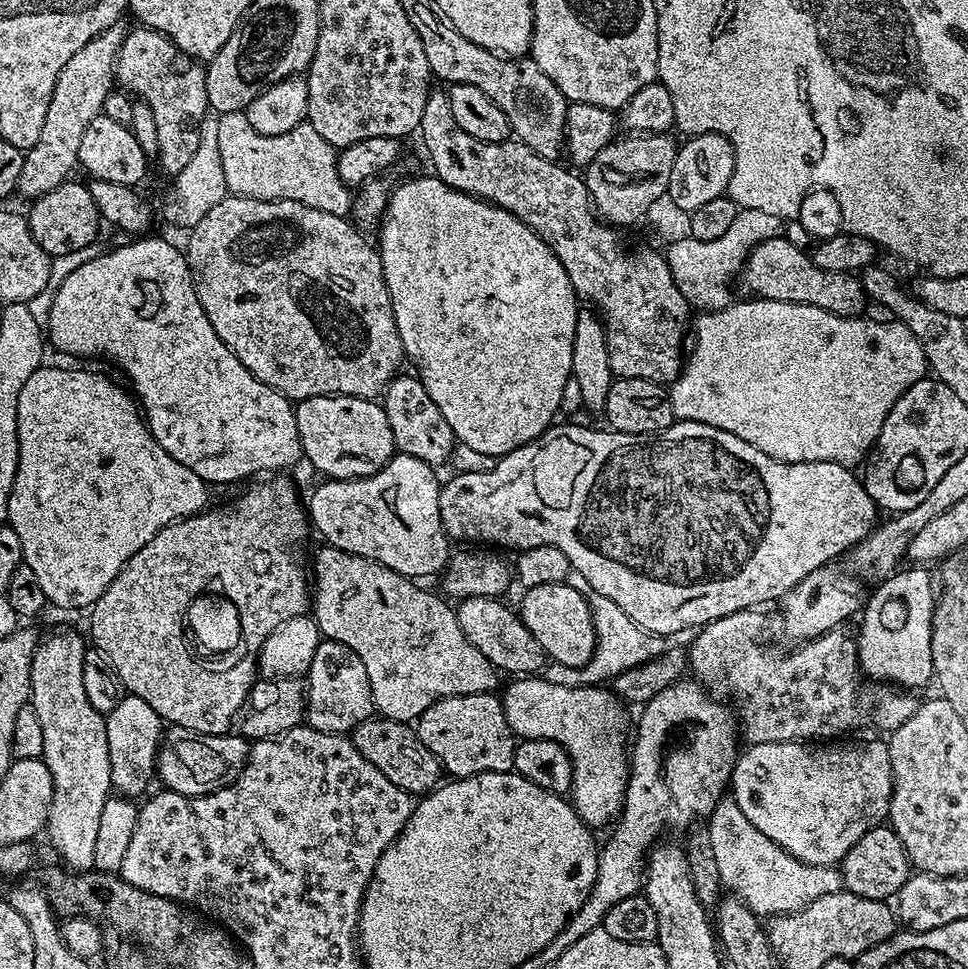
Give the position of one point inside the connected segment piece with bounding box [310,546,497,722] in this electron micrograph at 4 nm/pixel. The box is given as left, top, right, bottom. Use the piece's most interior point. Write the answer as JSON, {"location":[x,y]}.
{"location":[409,640]}

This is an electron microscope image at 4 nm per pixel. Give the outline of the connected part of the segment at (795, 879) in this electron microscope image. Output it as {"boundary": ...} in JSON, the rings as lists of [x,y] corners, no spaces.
{"boundary":[[[721,798],[711,816],[707,817],[706,827],[714,859],[718,862],[721,885],[761,918],[797,912],[814,902],[814,898],[834,894],[844,888],[839,867],[807,864],[794,858],[785,848],[778,846],[778,842],[766,838],[766,834],[762,834],[762,830],[758,830],[758,826],[754,826],[742,810],[738,810],[736,800]]]}

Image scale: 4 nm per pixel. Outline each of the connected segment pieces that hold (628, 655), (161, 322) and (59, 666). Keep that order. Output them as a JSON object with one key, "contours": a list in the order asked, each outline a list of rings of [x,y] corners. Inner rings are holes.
{"contours":[[[[572,571],[566,583],[574,586],[574,590],[582,592],[590,606],[596,631],[596,649],[590,659],[580,668],[549,663],[543,669],[543,680],[554,686],[566,686],[567,688],[596,686],[601,682],[611,682],[623,671],[630,670],[631,667],[636,667],[663,654],[666,649],[665,637],[638,626],[638,622],[634,622],[634,618],[630,618],[630,614],[626,614],[626,610],[621,610],[617,604],[610,602],[610,598],[598,594],[598,590],[594,590],[590,586],[590,582],[586,582],[586,578],[582,578],[582,574]]],[[[136,238],[133,244],[124,244],[121,248],[116,248],[113,252],[104,252],[101,256],[96,256],[93,260],[88,260],[85,264],[80,264],[60,285],[55,285],[56,293],[52,296],[52,305],[48,308],[48,324],[46,320],[46,340],[60,352],[65,352],[68,356],[105,356],[108,360],[113,360],[122,371],[128,375],[128,380],[132,383],[131,391],[142,409],[142,415],[147,423],[148,431],[153,438],[170,454],[170,458],[175,458],[177,462],[182,462],[182,466],[194,470],[198,478],[202,478],[205,484],[215,486],[215,484],[232,484],[235,480],[251,481],[261,474],[280,474],[297,459],[301,459],[300,439],[298,438],[298,426],[296,425],[296,409],[293,401],[286,399],[278,390],[266,386],[242,362],[238,362],[236,355],[229,350],[226,342],[214,334],[214,326],[210,326],[210,318],[206,318],[206,310],[202,310],[202,302],[198,302],[196,287],[192,281],[192,272],[188,269],[188,257],[183,251],[180,252],[168,240],[148,240],[152,238]]],[[[56,632],[39,641],[32,654],[30,706],[42,722],[44,765],[50,770],[54,794],[48,811],[46,837],[71,871],[87,872],[94,862],[94,842],[102,806],[113,791],[105,713],[90,706],[82,686],[86,645],[76,632]]]]}

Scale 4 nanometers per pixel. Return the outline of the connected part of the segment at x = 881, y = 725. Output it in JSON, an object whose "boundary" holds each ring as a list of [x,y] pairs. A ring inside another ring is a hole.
{"boundary":[[[744,608],[740,612],[726,614],[726,618],[718,618],[703,625],[695,633],[697,636],[690,643],[688,653],[691,671],[696,671],[695,679],[705,689],[712,690],[717,684],[722,691],[729,692],[736,699],[738,724],[742,729],[743,739],[745,736],[749,745],[770,742],[832,742],[837,738],[847,737],[844,736],[847,732],[852,732],[863,724],[873,724],[878,731],[884,732],[880,734],[890,734],[916,713],[918,700],[912,697],[915,695],[911,691],[899,686],[885,686],[880,682],[871,684],[862,679],[857,641],[853,637],[851,640],[844,630],[824,632],[815,640],[793,647],[796,648],[793,652],[783,656],[764,641],[764,616],[760,612],[763,611]]]}

